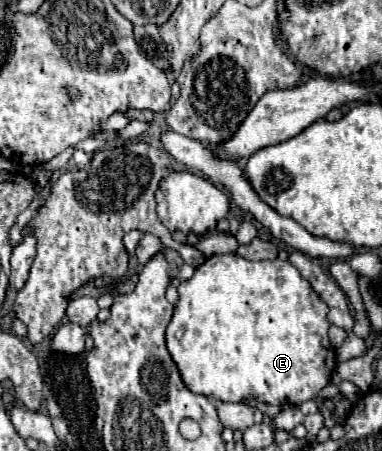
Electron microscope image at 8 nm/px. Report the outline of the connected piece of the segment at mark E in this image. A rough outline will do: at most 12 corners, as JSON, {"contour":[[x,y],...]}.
{"contour":[[209,256],[167,350],[221,402],[317,398],[327,304],[285,260]]}

